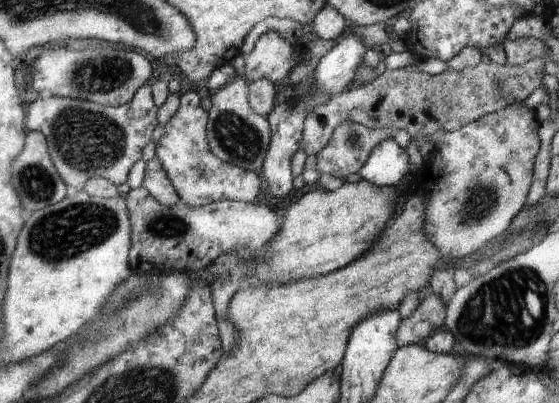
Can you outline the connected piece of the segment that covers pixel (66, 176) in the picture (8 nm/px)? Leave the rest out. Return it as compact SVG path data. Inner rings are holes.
M150 85L141 86L128 104L119 107L102 106L82 99L72 100L70 97L43 95L38 99L29 98L25 126L26 131L38 131L46 137L48 154L60 178L68 187L79 192L83 190L85 182L92 177L105 178L116 186L128 180L130 168L141 159L142 148L151 141L152 132L158 124L158 109L154 104Z

